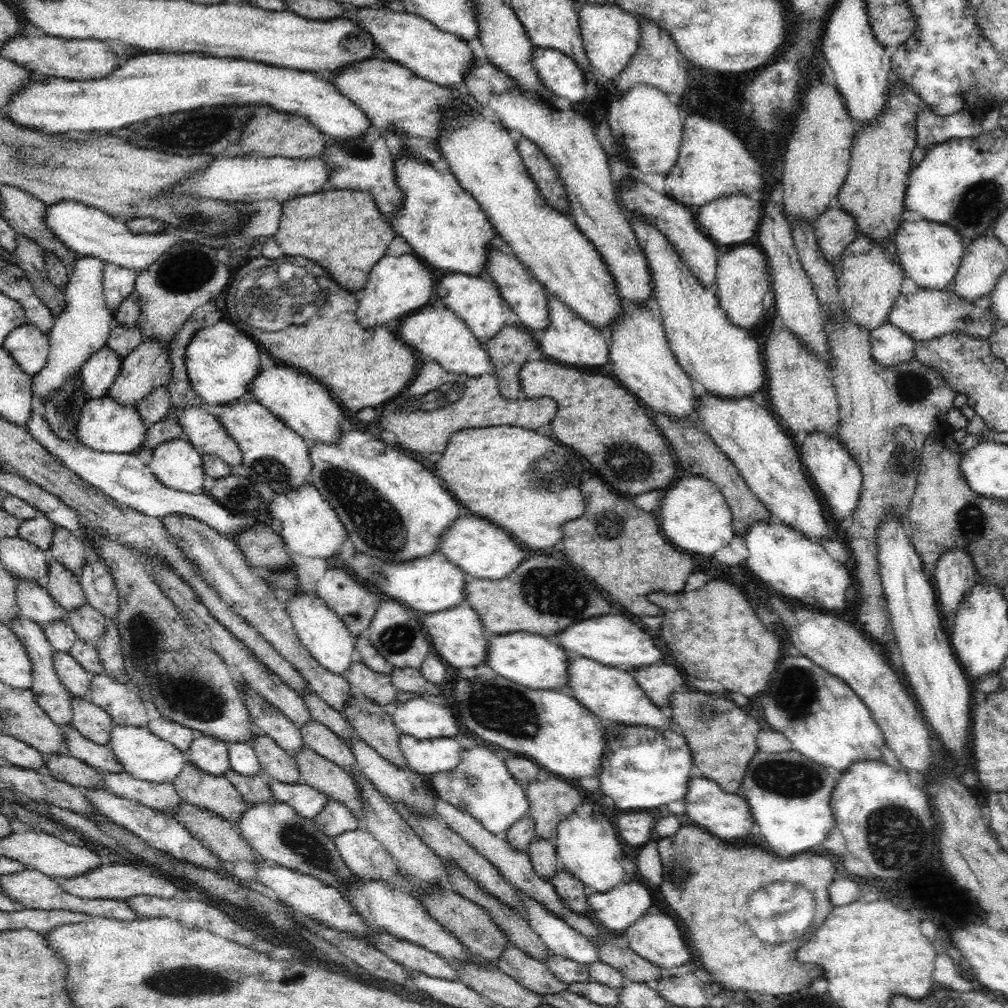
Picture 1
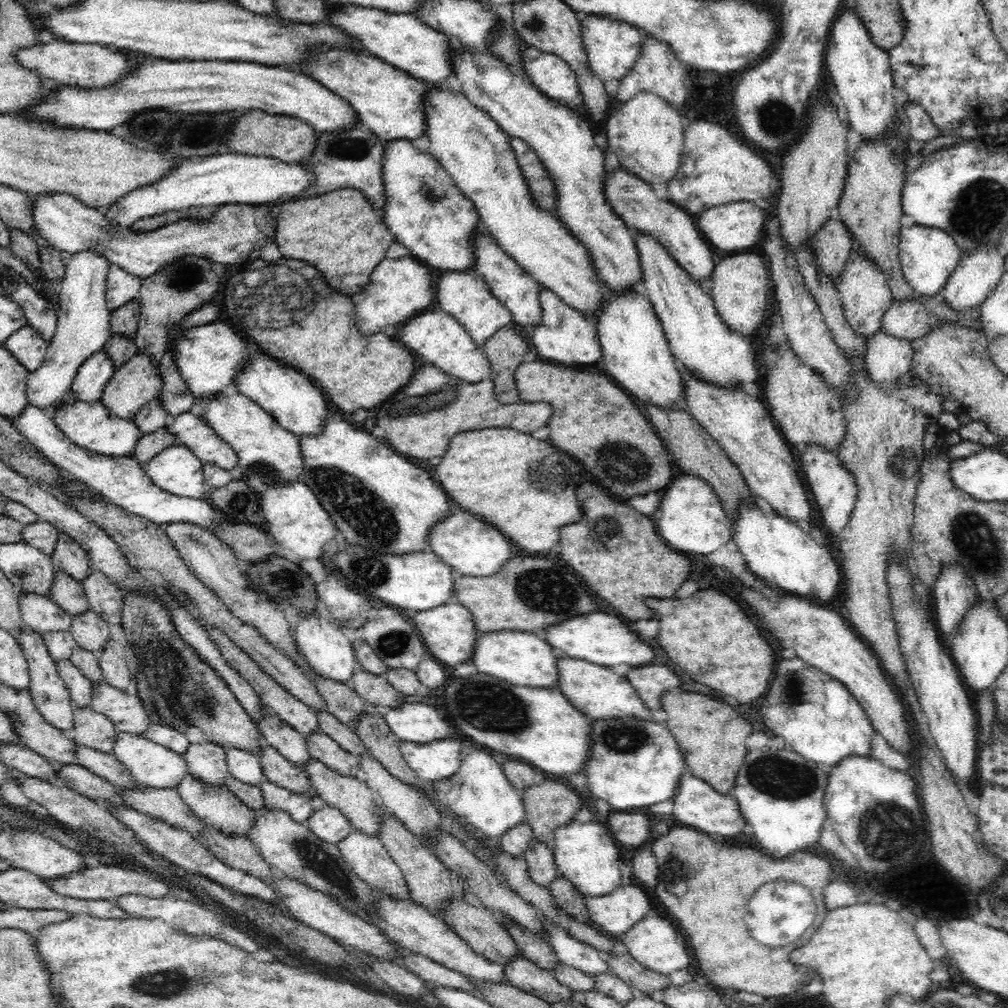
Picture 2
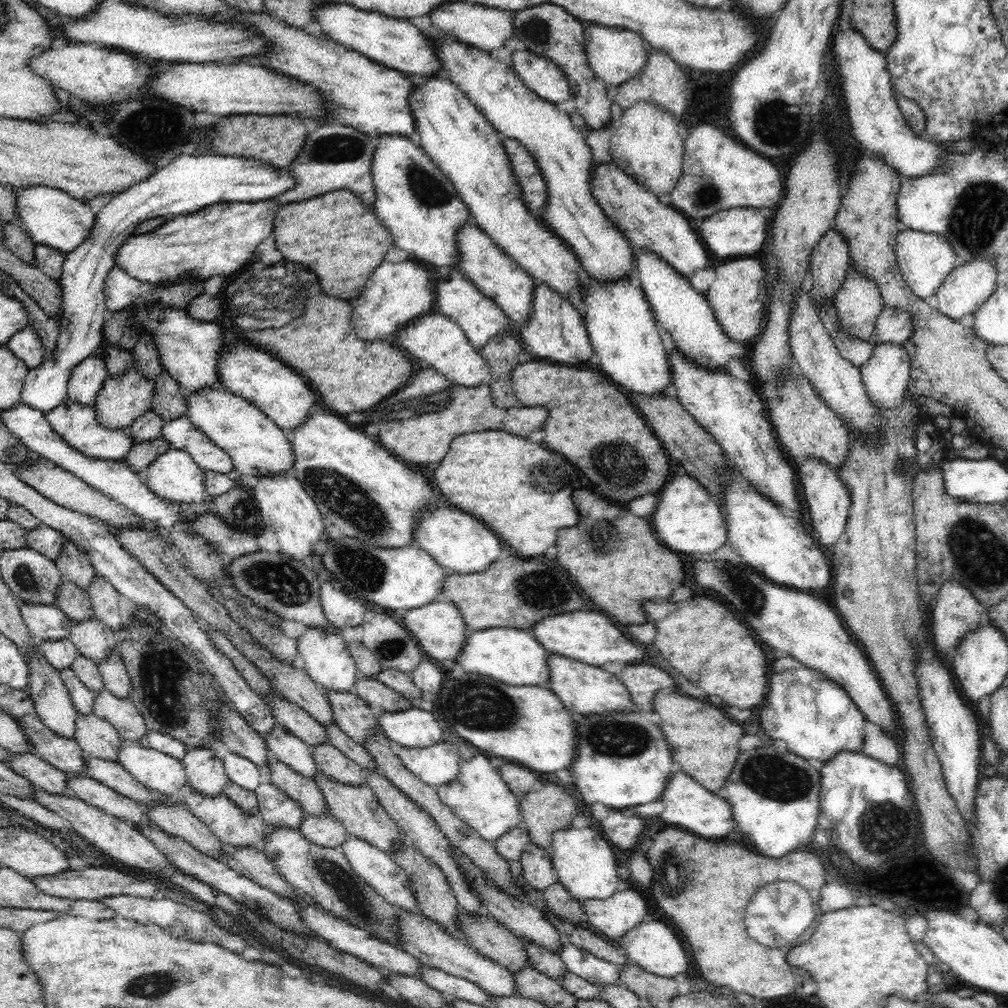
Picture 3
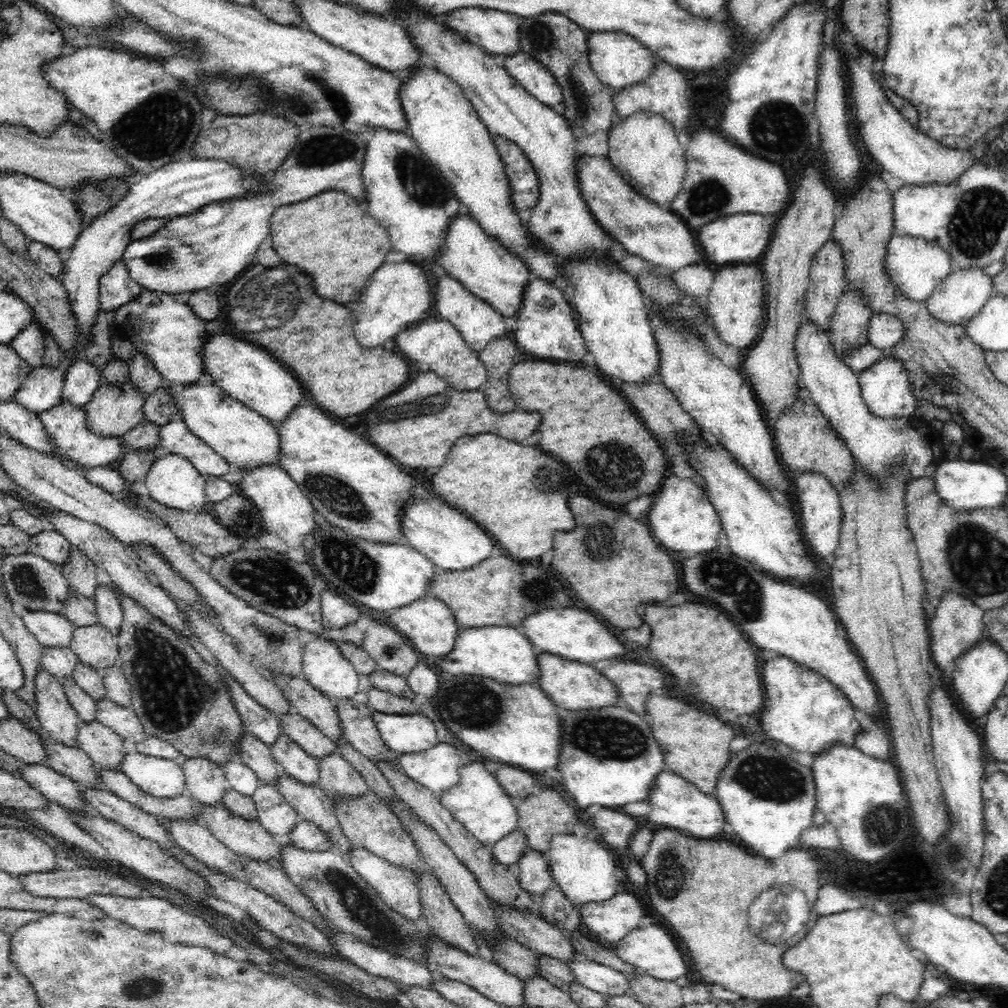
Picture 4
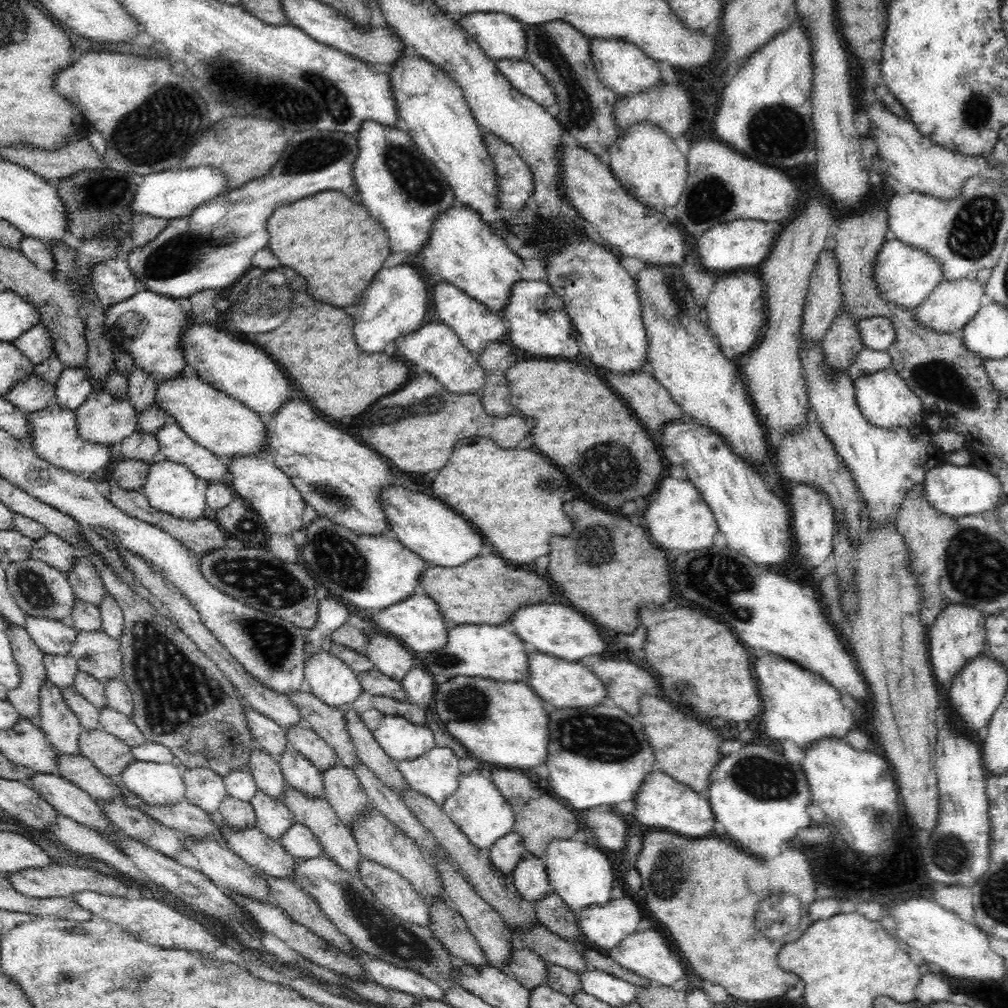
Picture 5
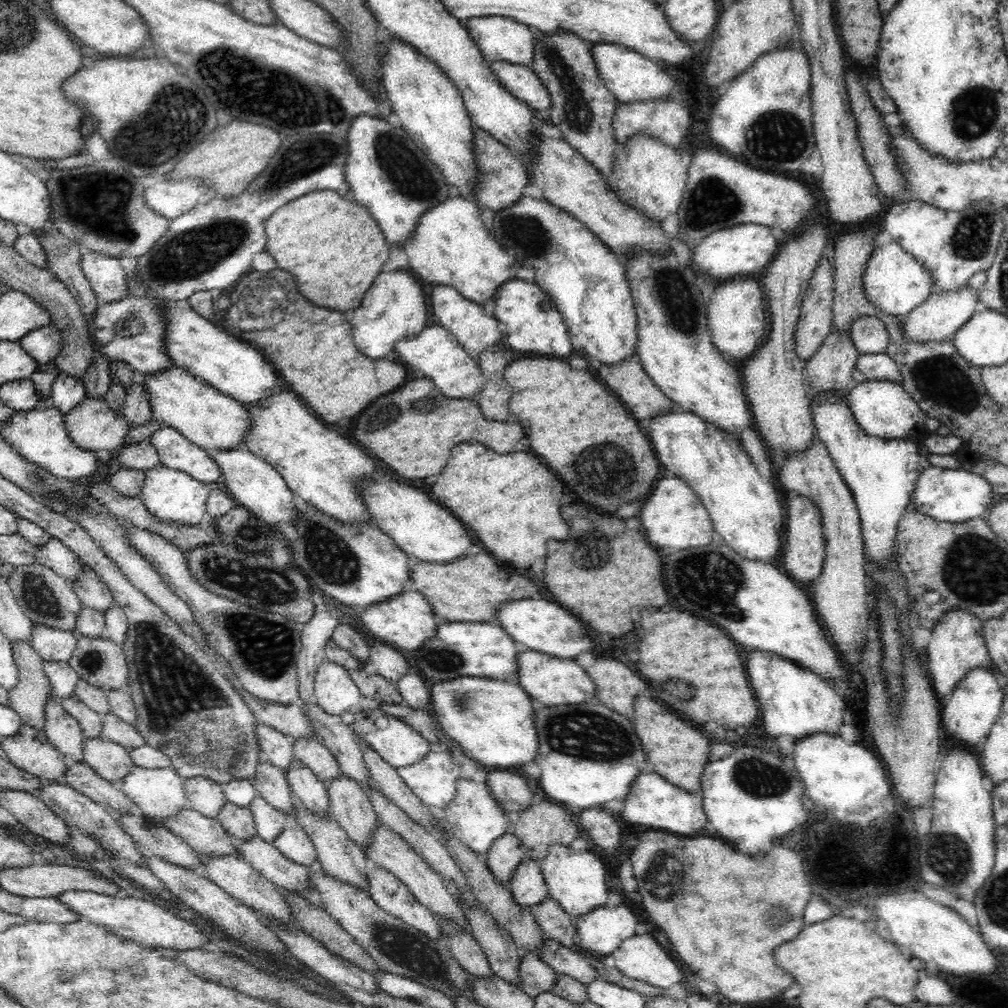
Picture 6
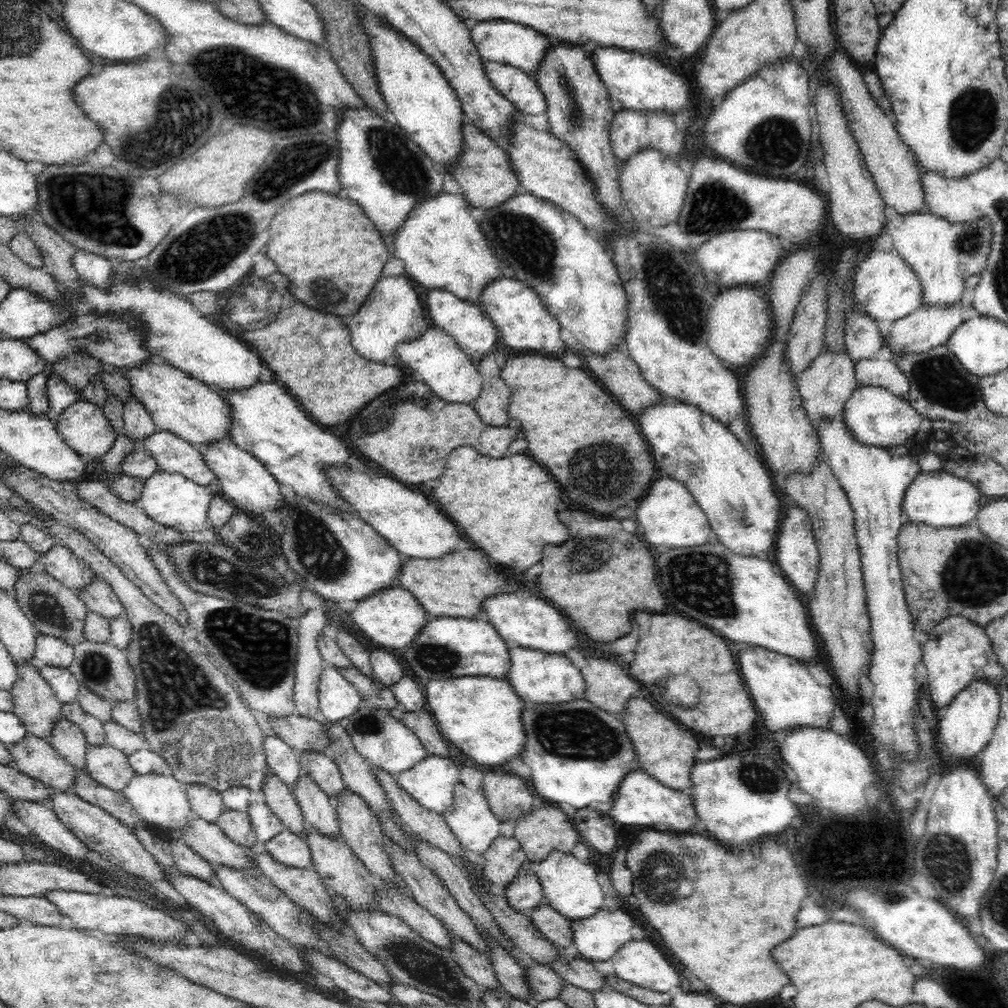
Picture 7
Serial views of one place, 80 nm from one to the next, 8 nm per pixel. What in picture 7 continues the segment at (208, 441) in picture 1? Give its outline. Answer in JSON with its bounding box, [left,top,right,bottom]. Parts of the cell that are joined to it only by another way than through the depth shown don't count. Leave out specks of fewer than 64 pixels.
[142,432,217,486]

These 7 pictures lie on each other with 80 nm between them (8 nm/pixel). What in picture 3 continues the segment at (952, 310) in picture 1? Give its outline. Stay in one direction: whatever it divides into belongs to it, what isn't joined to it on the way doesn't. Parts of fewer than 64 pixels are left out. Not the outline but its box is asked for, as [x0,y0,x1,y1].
[873,307,914,345]

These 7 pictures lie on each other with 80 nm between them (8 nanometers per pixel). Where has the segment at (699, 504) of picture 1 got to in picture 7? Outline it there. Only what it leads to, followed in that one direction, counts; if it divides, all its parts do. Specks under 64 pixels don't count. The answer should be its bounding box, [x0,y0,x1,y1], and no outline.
[635,476,710,548]

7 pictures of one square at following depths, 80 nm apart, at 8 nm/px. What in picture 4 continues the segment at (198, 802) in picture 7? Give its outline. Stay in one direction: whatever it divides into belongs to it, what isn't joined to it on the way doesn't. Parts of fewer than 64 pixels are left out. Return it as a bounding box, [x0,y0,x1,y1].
[183,756,231,806]

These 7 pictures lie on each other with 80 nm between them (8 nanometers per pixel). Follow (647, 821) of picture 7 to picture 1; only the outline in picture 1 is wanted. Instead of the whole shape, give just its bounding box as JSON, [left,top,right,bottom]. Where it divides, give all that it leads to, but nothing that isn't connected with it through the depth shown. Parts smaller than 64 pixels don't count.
[684,777,756,840]

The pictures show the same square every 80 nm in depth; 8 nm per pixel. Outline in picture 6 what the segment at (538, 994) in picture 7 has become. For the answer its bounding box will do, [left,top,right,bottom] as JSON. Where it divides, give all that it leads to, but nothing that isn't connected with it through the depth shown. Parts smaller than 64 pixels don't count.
[520,952,556,997]

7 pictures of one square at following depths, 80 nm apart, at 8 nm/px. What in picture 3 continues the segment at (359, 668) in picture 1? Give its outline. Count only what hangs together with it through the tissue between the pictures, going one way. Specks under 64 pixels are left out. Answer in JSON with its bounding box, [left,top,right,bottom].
[355,677,413,712]

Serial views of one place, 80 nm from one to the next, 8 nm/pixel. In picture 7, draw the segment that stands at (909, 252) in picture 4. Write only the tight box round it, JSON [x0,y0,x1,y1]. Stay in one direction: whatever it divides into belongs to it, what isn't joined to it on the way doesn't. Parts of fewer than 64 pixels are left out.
[852,249,923,320]

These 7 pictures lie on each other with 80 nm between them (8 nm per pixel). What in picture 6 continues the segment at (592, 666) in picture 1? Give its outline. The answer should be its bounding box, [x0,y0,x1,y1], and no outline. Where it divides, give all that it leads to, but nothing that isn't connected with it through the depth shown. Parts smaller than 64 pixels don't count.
[518,651,599,706]

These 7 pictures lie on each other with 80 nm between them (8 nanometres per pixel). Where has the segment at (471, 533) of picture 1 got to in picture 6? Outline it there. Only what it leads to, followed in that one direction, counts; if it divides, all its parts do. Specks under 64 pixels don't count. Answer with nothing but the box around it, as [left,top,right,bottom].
[362,482,476,564]

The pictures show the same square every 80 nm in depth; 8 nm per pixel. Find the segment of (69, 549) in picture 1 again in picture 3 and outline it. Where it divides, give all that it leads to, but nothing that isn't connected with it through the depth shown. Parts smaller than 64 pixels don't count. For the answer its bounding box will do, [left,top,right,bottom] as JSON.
[54,539,97,591]

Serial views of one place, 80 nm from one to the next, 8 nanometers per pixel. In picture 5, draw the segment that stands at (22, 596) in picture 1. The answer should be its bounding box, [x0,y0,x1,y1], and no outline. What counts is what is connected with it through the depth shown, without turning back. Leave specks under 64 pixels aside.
[25,614,77,654]

